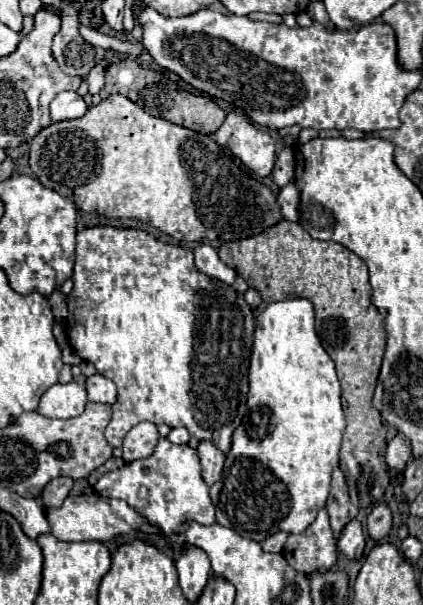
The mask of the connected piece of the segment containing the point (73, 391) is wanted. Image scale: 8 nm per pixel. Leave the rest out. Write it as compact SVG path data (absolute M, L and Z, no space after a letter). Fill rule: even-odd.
M76 381L56 383L42 395L38 411L44 417L70 419L70 417L78 417L84 411L86 401L88 401L86 389Z

